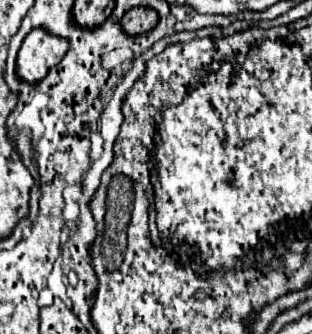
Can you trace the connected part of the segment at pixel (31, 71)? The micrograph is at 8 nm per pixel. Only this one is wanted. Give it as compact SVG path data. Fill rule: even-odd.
M34 28L18 52L18 76L28 82L42 80L68 50L68 40L52 36L44 28Z

